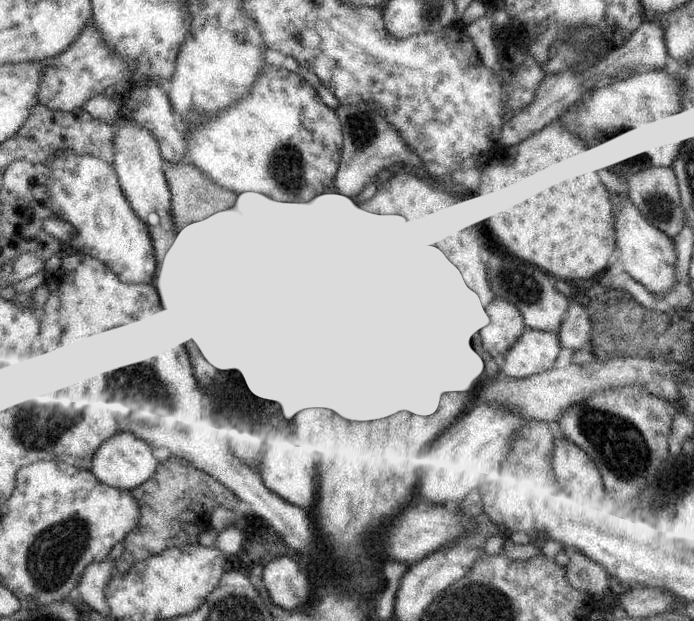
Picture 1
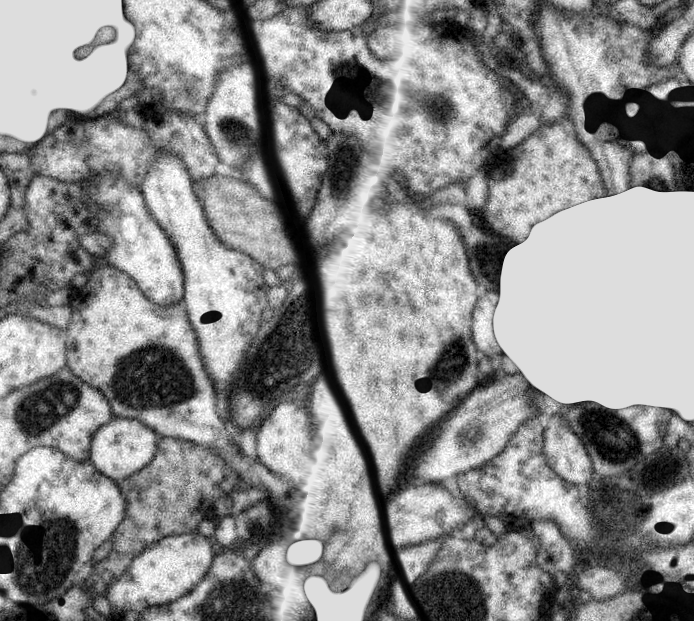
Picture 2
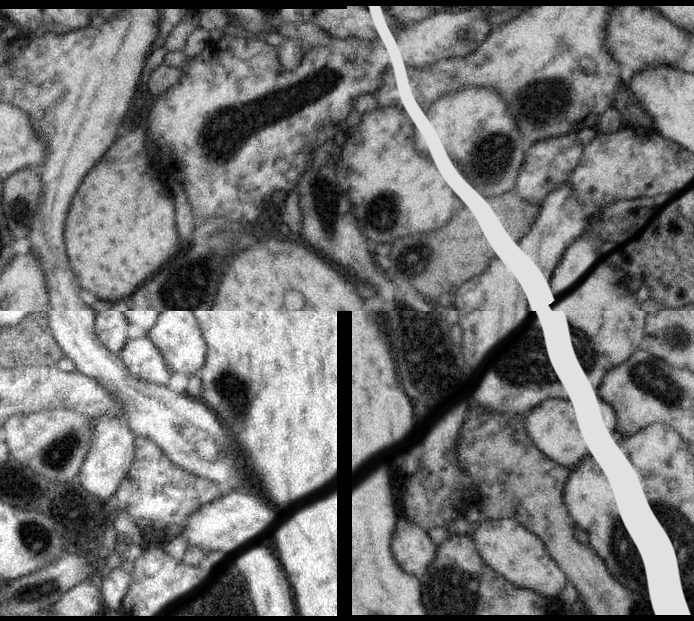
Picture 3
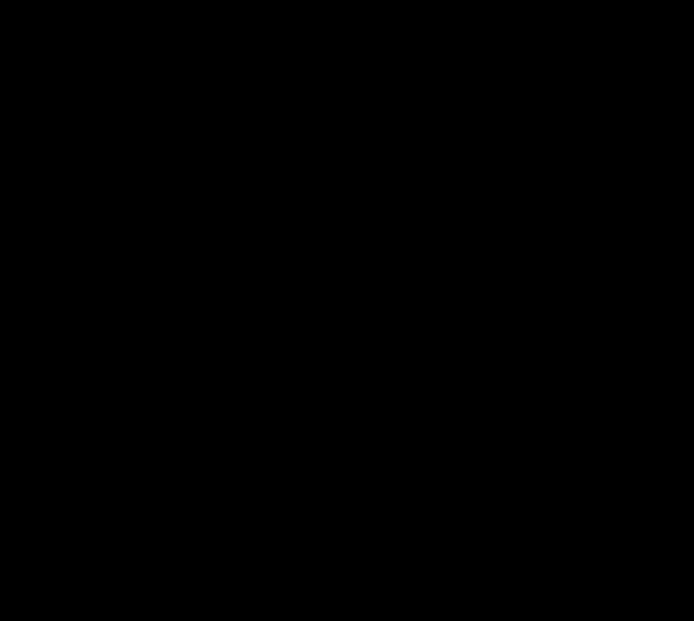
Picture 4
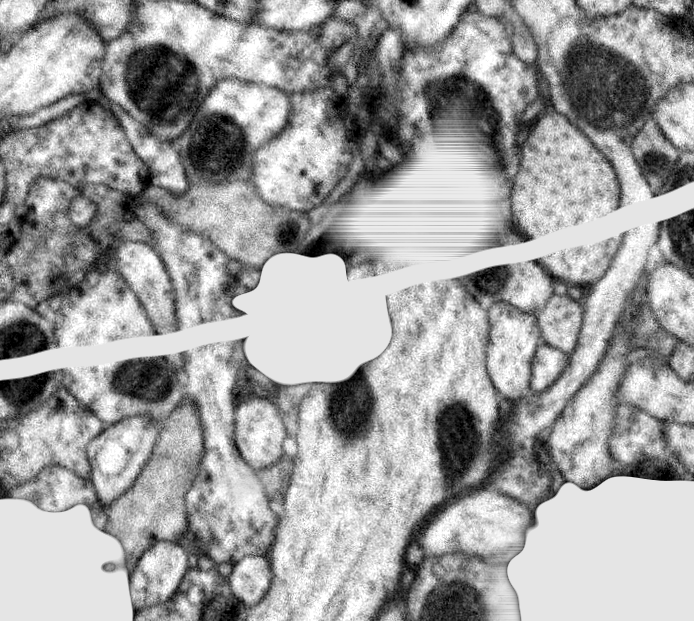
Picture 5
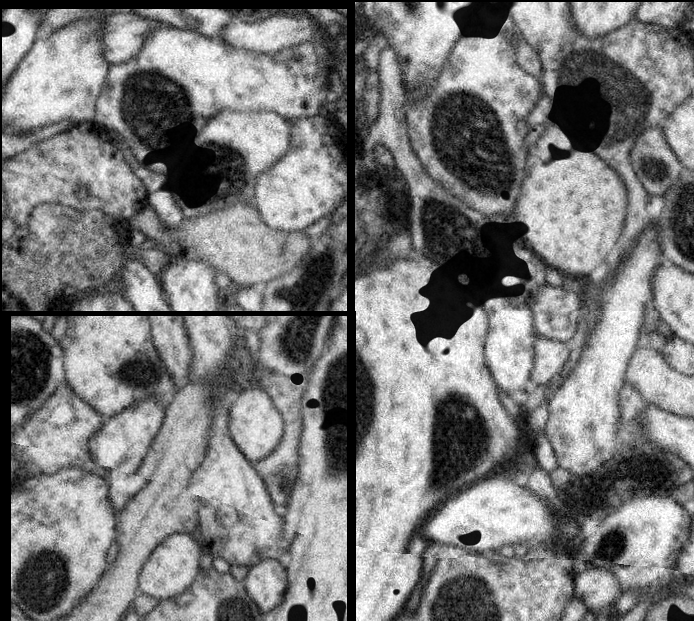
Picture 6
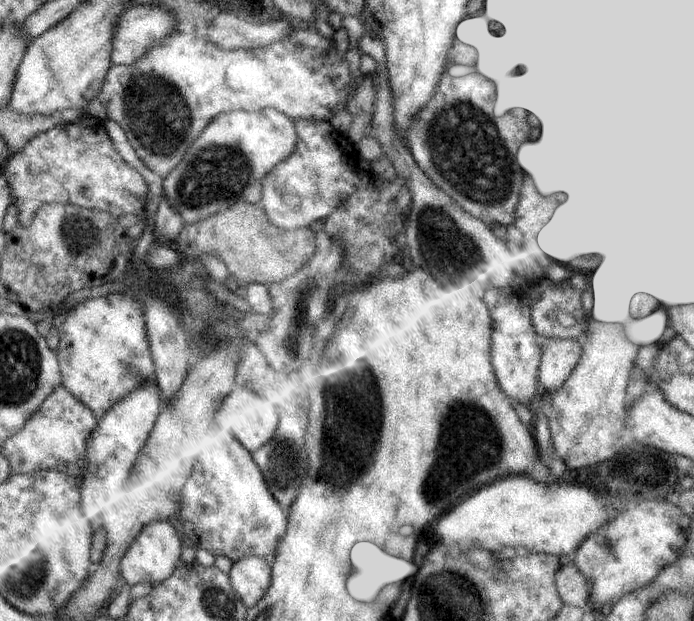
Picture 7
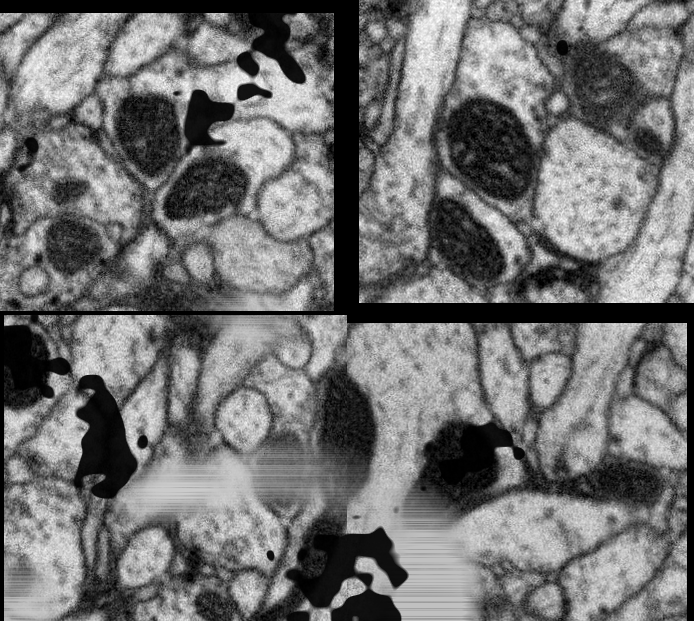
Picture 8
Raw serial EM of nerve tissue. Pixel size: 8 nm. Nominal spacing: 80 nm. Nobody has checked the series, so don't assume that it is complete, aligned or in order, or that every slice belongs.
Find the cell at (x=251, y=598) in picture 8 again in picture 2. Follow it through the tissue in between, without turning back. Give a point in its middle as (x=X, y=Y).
(x=280, y=566)

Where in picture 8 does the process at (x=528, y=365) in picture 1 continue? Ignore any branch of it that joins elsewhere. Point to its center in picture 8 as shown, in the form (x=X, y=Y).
(x=547, y=374)

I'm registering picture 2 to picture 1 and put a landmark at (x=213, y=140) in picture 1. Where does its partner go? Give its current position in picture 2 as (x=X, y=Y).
(x=250, y=154)

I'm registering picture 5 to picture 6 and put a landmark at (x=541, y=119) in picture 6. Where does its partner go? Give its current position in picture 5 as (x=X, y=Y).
(x=539, y=108)

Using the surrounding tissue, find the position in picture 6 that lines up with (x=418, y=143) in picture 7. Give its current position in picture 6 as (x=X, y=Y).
(x=422, y=140)

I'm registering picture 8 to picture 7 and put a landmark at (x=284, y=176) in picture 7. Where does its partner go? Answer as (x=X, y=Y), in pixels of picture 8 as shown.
(x=275, y=186)

